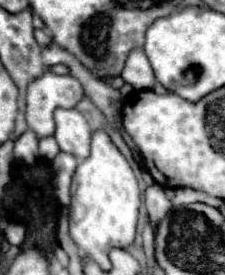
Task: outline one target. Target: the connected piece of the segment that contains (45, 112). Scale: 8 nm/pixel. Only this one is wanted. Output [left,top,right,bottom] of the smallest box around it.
[25,72,83,140]

